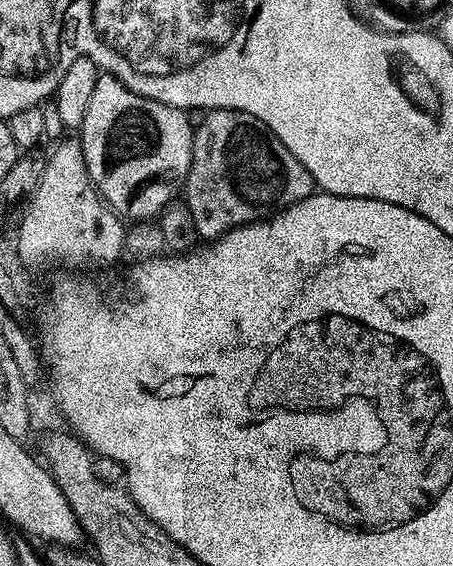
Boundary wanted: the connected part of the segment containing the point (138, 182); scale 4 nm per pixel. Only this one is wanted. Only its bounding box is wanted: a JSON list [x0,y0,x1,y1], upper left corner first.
[81,72,193,221]

